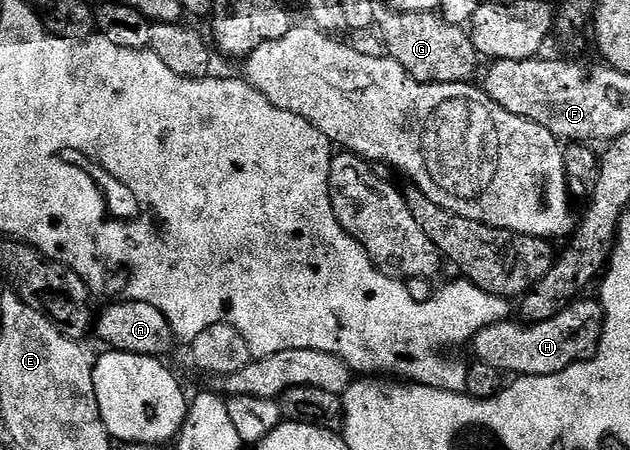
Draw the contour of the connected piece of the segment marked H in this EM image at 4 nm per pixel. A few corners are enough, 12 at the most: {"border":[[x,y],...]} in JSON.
{"border":[[594,298],[540,323],[481,329],[474,358],[511,377],[552,375],[590,356]]}

